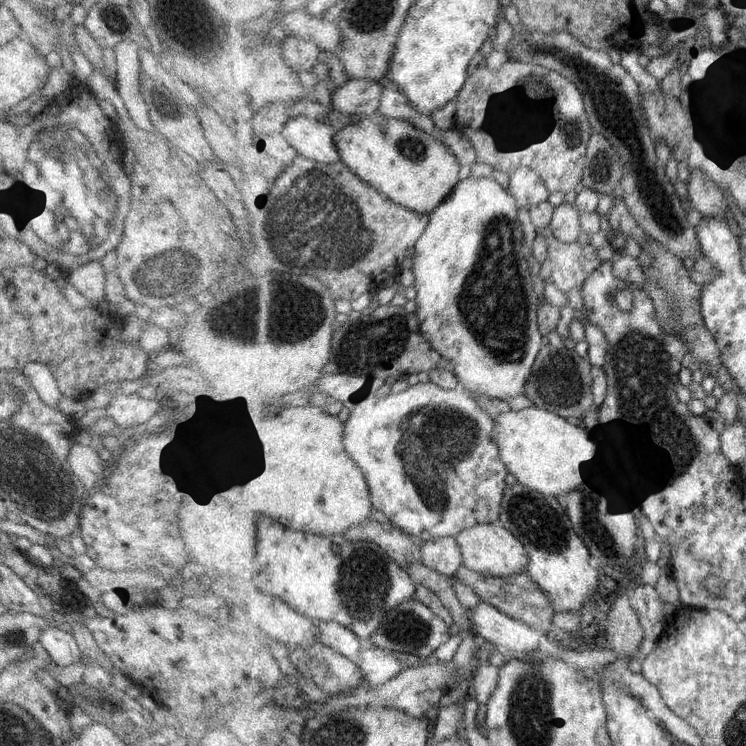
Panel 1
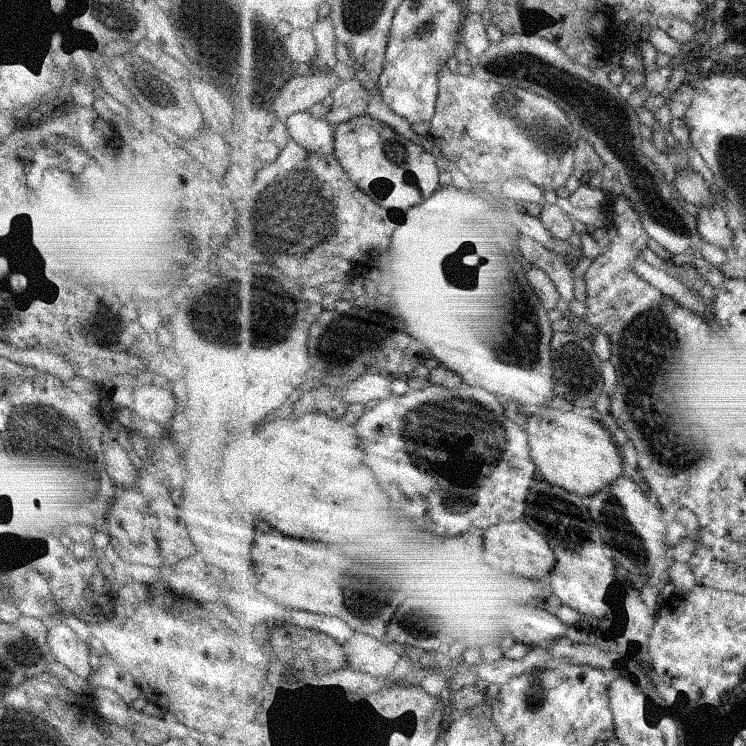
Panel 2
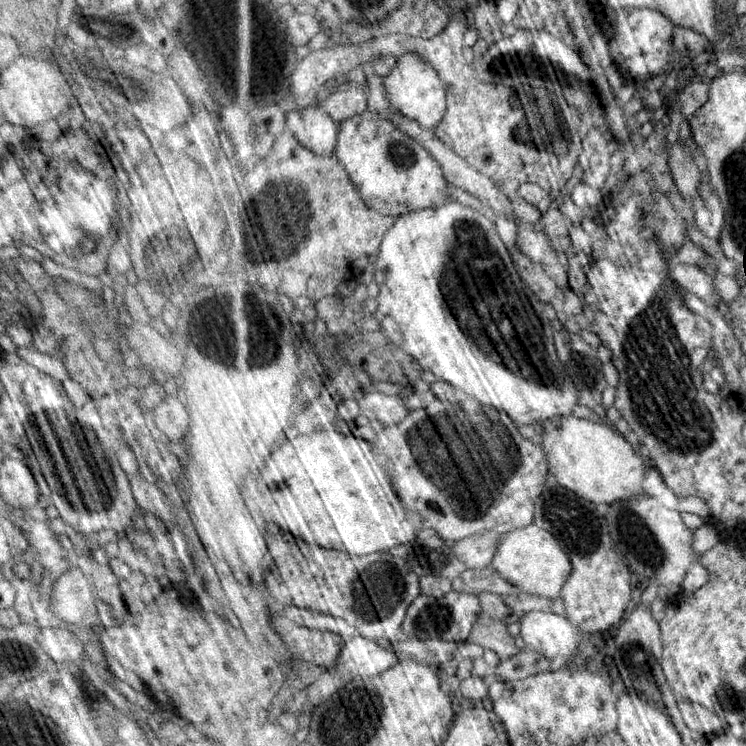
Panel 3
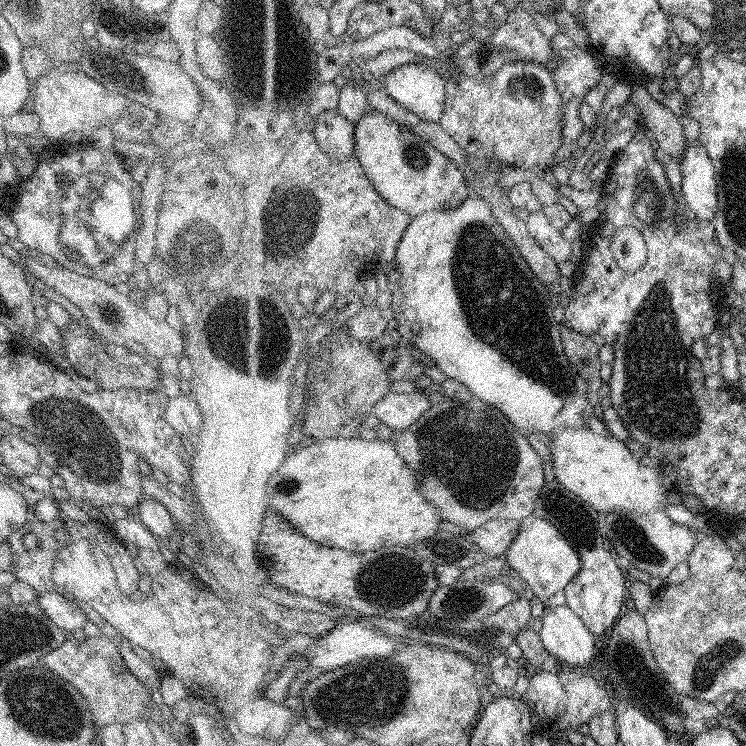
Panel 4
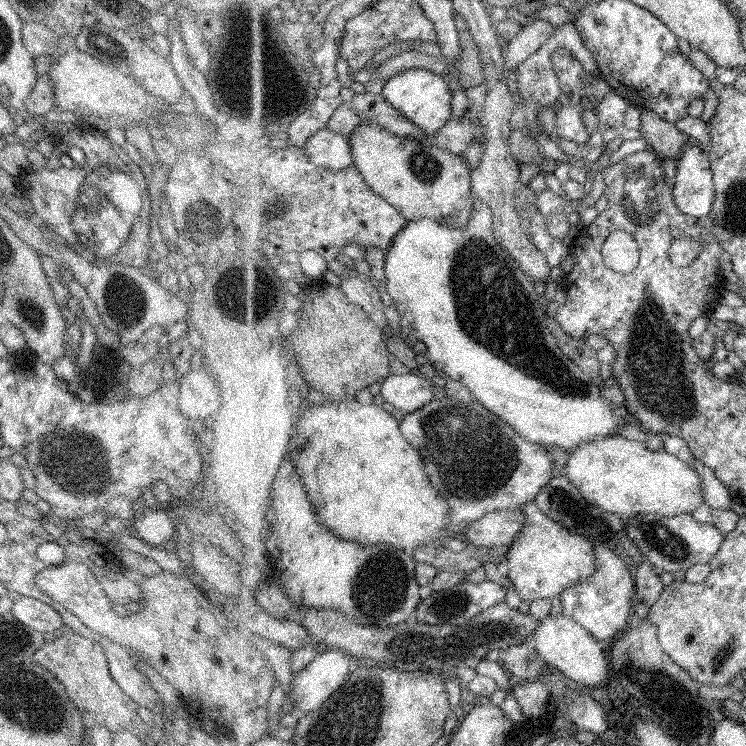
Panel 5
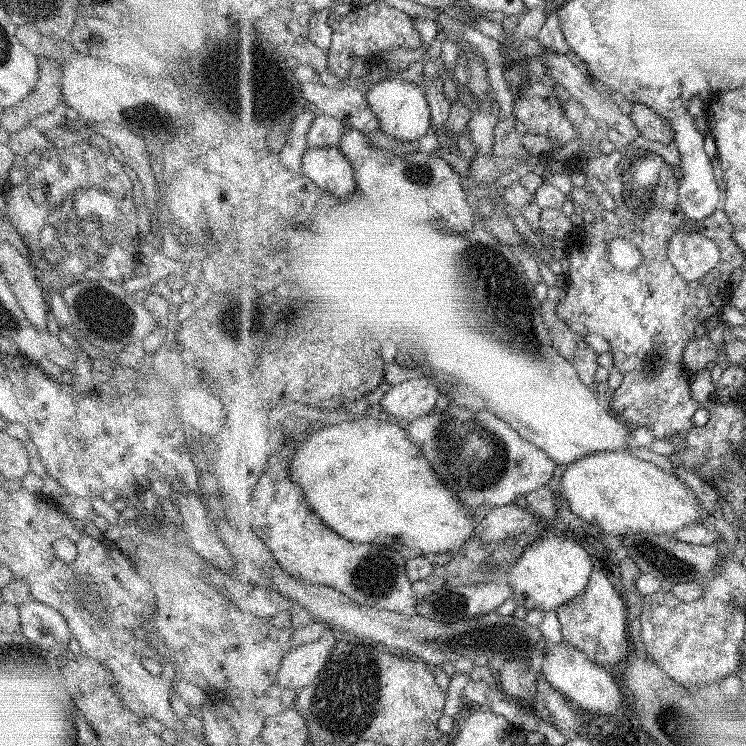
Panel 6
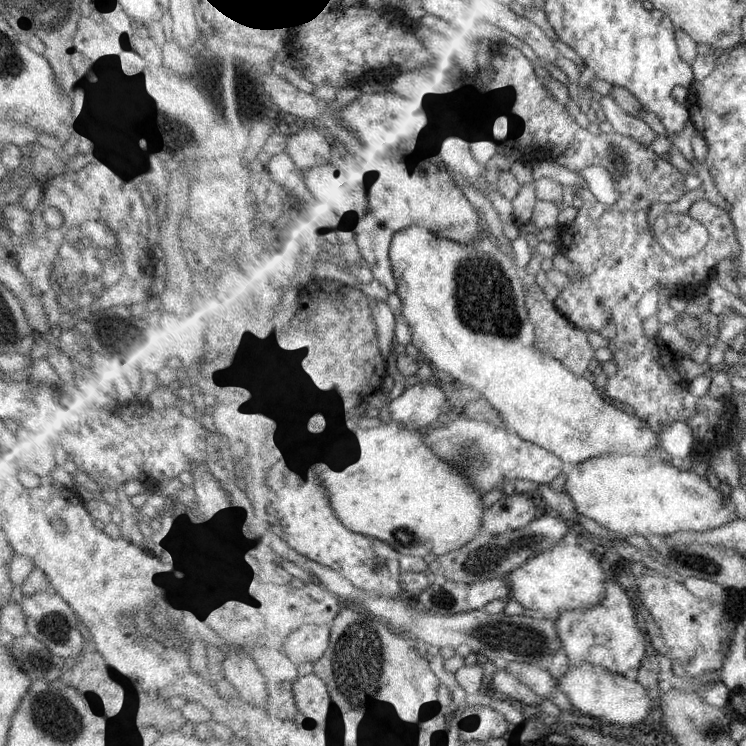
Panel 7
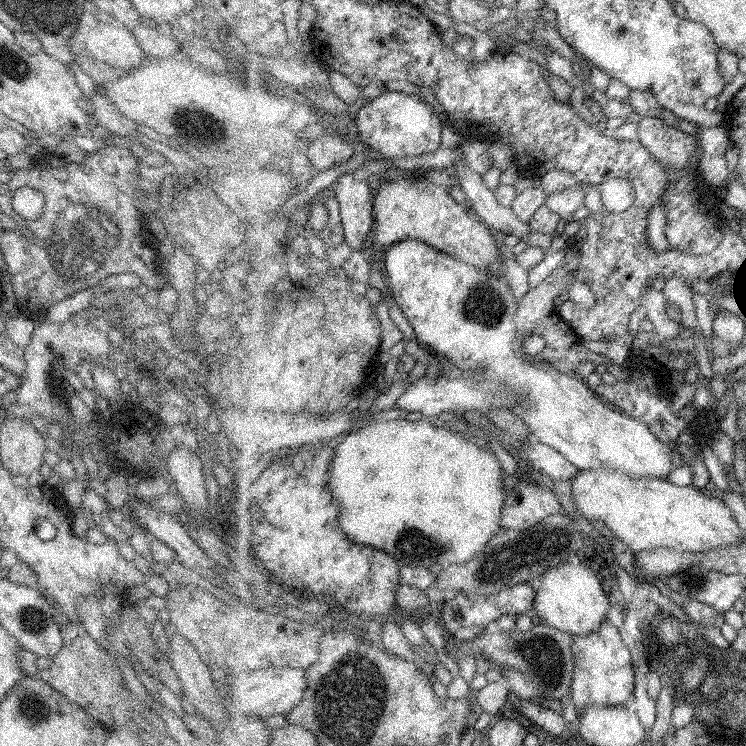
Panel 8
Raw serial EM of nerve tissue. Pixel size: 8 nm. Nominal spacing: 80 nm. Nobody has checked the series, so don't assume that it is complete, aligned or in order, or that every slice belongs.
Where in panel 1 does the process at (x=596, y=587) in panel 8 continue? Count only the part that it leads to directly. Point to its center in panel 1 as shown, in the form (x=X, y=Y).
(x=496, y=551)

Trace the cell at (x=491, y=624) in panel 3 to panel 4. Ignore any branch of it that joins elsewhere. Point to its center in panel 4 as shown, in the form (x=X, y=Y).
(x=537, y=658)

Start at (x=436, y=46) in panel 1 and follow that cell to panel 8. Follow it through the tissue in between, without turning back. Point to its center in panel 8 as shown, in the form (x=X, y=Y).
(x=394, y=125)

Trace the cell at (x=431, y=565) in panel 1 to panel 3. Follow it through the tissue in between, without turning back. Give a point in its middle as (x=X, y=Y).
(x=478, y=551)

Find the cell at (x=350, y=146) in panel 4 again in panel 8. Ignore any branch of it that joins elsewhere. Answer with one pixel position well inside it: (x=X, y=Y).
(x=356, y=208)

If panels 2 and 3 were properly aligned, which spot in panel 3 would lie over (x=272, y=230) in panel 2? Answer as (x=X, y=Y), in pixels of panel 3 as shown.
(x=262, y=236)

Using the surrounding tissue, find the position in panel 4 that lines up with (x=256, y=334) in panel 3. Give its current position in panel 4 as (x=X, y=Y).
(x=268, y=334)

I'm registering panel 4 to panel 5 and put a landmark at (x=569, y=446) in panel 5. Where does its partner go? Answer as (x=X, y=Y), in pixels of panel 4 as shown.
(x=563, y=449)

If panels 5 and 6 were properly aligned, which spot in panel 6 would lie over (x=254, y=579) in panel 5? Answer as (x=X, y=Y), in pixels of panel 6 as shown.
(x=250, y=569)

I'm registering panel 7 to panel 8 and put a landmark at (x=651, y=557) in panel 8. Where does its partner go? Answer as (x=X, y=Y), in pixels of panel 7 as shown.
(x=663, y=543)

